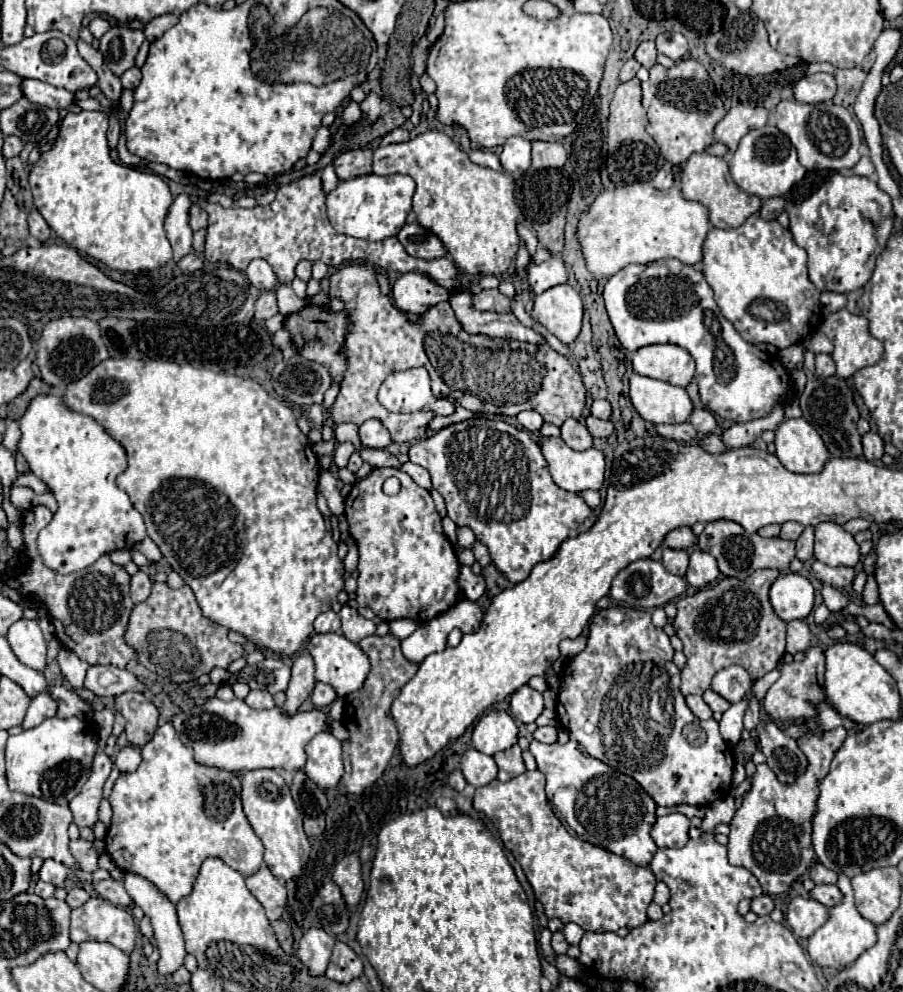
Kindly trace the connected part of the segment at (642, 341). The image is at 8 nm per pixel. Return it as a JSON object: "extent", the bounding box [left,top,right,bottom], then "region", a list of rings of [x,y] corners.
{"extent":[603,260,791,422],"region":[[[657,260],[643,268],[637,266],[623,268],[607,280],[603,288],[603,298],[605,298],[609,320],[625,350],[635,352],[651,344],[675,344],[685,348],[693,356],[693,360],[697,362],[695,382],[699,384],[701,402],[713,414],[731,422],[747,422],[769,414],[775,404],[787,400],[791,378],[787,370],[781,366],[779,358],[761,352],[757,346],[745,342],[739,336],[735,326],[721,314],[719,306],[715,304],[713,292],[705,282],[703,272],[697,270],[695,266],[687,266],[679,260]]]}

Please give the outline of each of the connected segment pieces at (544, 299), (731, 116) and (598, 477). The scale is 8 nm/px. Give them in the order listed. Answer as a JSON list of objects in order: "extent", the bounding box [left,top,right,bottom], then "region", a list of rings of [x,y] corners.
[{"extent":[531,284,583,344],"region":[[[569,284],[553,286],[535,296],[535,308],[531,316],[551,334],[555,334],[563,344],[571,344],[581,332],[583,302]]]},{"extent":[715,106,769,150],"region":[[[733,106],[725,118],[715,126],[715,140],[727,144],[731,150],[737,148],[739,140],[753,128],[765,126],[769,120],[769,110],[763,106]]]},{"extent":[541,438,605,494],"region":[[[543,438],[541,450],[549,464],[551,478],[559,488],[579,494],[603,486],[605,458],[599,450],[591,448],[577,452],[565,446],[561,438]]]}]

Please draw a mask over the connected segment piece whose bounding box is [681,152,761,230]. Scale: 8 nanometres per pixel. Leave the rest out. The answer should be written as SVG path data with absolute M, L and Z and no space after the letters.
M701 152L701 154L691 154L687 164L683 166L681 172L681 194L685 200L701 202L709 210L709 222L715 228L737 228L741 226L751 214L755 214L761 208L761 200L757 196L751 196L743 192L733 178L729 176L729 166L725 158Z

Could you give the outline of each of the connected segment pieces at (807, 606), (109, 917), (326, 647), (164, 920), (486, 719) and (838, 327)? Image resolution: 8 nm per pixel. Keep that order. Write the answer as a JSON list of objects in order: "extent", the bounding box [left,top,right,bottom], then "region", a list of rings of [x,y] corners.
[{"extent":[769,574,813,620],"region":[[[781,574],[769,592],[775,614],[785,620],[805,620],[813,610],[813,586],[801,574]]]},{"extent":[71,896,137,954],"region":[[[91,896],[89,902],[71,910],[71,940],[81,944],[87,940],[87,934],[91,934],[93,942],[109,942],[119,950],[127,950],[131,954],[131,950],[135,948],[137,924],[131,912],[127,912],[125,908],[117,908],[99,896]]]},{"extent":[305,632,369,698],"region":[[[331,632],[331,634],[313,634],[307,644],[305,644],[305,650],[309,650],[313,662],[315,662],[315,680],[317,682],[323,682],[323,684],[329,684],[335,688],[335,692],[345,698],[347,694],[355,692],[361,688],[367,672],[369,672],[369,658],[363,654],[363,650],[347,640],[345,636],[337,634],[337,632]]]},{"extent":[125,874,185,976],"region":[[[127,874],[125,880],[125,890],[127,894],[133,898],[133,902],[145,912],[145,916],[149,916],[153,930],[155,930],[155,948],[159,950],[161,958],[157,962],[157,970],[161,976],[169,976],[173,974],[185,960],[185,944],[183,944],[183,934],[181,928],[177,924],[177,914],[175,914],[175,904],[169,902],[169,898],[165,898],[165,894],[161,894],[147,878],[141,878],[139,874]]]},{"extent":[471,712,519,756],"region":[[[507,712],[483,714],[477,720],[471,736],[473,748],[489,756],[495,756],[501,750],[507,750],[509,746],[517,744],[517,740],[519,740],[519,728]]]},{"extent":[821,310,883,378],"region":[[[847,310],[829,314],[821,330],[835,344],[833,360],[839,378],[851,378],[857,370],[873,366],[883,356],[883,344],[867,330],[867,320]]]}]

